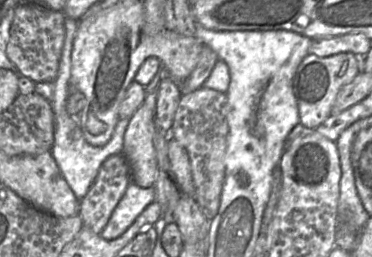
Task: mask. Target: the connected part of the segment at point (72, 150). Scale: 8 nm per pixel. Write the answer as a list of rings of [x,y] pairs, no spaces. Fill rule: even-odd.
[[[65,18],[65,40],[62,47],[61,57],[59,61],[58,74],[54,80],[54,94],[51,100],[54,116],[54,143],[51,148],[52,156],[59,167],[59,170],[74,192],[76,198],[81,200],[88,192],[90,186],[95,180],[101,164],[111,155],[120,154],[123,150],[124,134],[128,126],[130,118],[120,119],[114,129],[110,140],[102,147],[94,147],[88,144],[82,134],[77,118],[70,116],[65,111],[65,105],[69,96],[71,63],[72,63],[72,47],[74,37],[77,31],[78,20]]]

